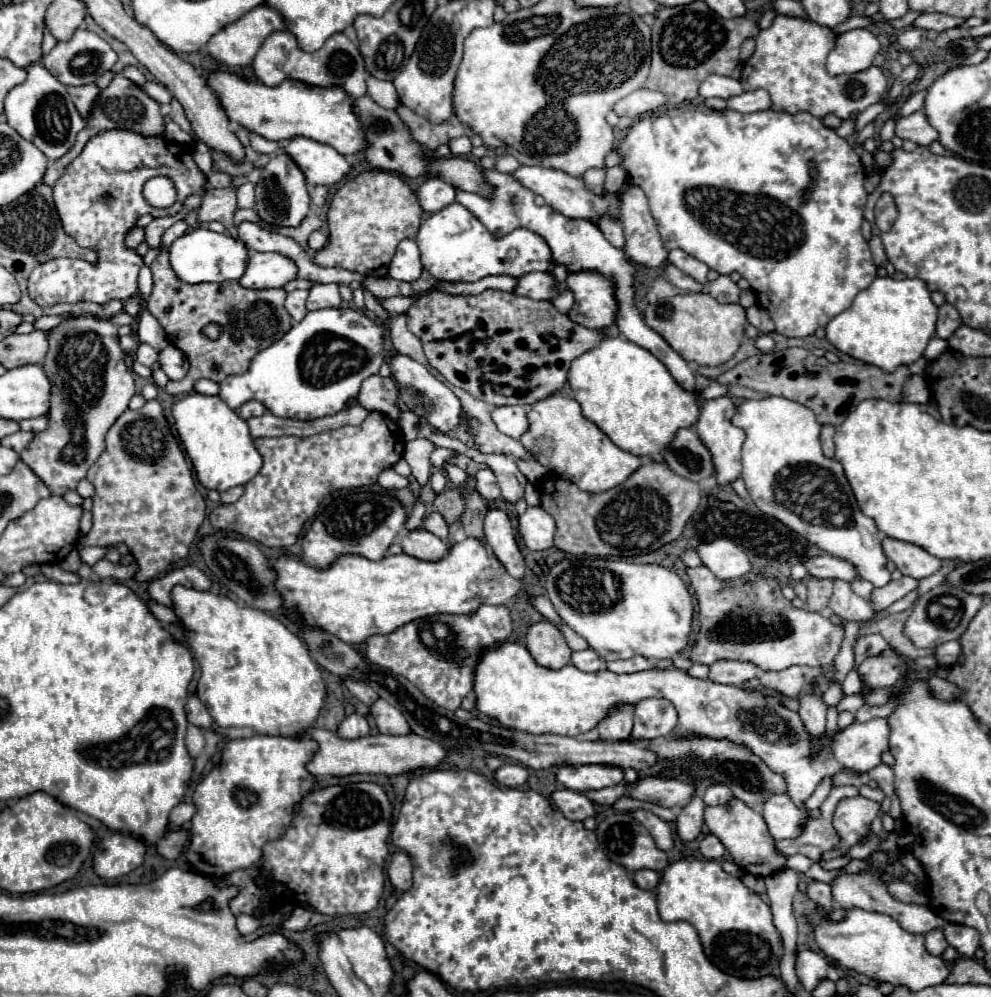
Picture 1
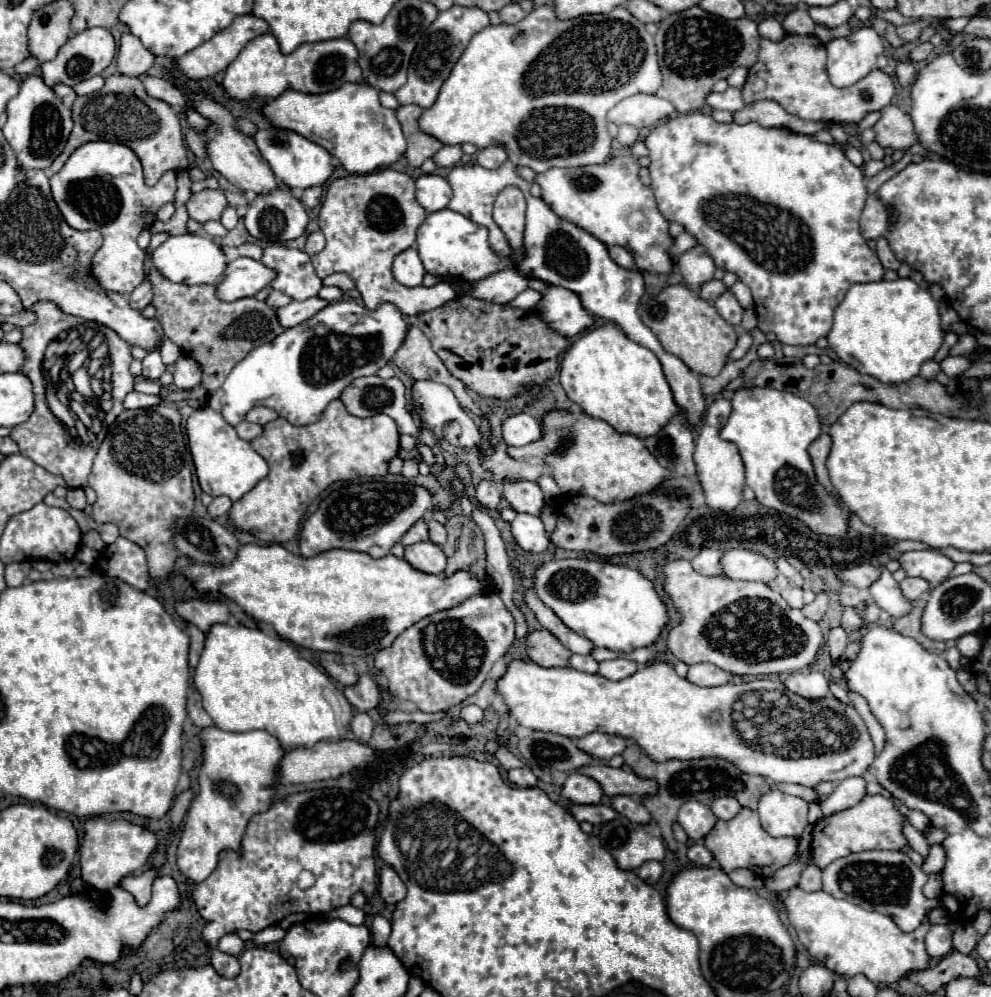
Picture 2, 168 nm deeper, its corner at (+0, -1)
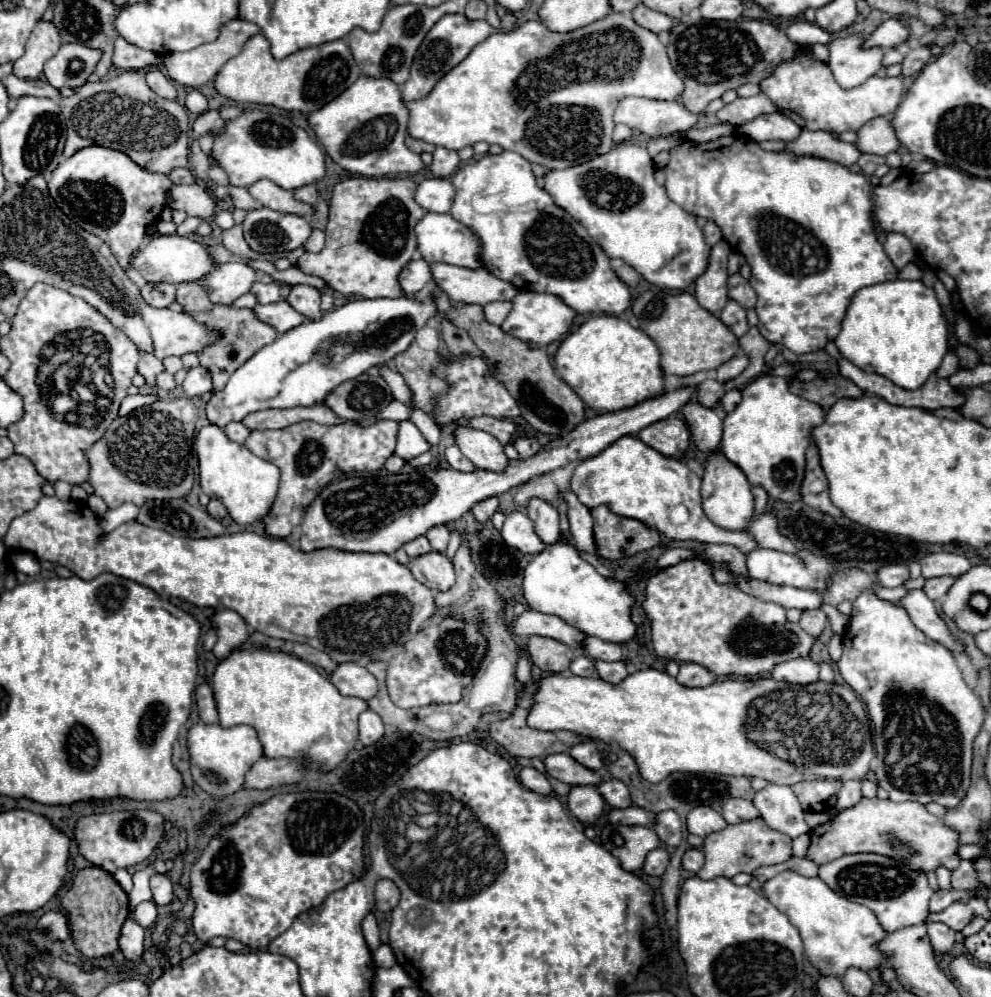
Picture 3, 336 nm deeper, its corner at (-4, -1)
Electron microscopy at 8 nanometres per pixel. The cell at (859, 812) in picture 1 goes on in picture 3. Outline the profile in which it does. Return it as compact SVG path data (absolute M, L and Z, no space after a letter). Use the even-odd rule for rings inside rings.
M861 798L859 804L839 812L829 822L821 824L811 832L811 844L805 858L821 866L845 854L873 852L893 858L915 872L935 872L939 866L945 866L953 872L961 864L961 858L957 854L959 846L959 834L945 826L941 818L933 816L919 802Z

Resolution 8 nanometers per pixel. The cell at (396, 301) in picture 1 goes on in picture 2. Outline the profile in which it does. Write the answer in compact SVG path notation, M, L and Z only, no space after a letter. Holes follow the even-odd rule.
M385 168L333 180L319 212L319 226L327 244L319 254L311 256L313 268L319 278L333 272L347 272L357 282L357 290L369 310L377 310L385 302L395 304L405 316L435 310L463 294L471 284L441 280L437 288L407 288L391 274L393 258L415 246L415 232L425 218L427 212L415 200L415 180L403 172Z

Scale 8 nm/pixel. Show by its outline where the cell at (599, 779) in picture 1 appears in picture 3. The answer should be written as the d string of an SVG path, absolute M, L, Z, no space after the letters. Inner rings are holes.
M573 786L569 792L567 806L569 814L575 820L583 824L595 824L605 810L605 800L595 786Z

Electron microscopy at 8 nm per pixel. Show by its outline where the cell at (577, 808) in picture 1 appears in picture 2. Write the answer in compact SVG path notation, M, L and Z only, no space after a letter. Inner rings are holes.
M571 804L571 814L577 822L589 824L605 824L617 816L617 812L611 806L603 804Z

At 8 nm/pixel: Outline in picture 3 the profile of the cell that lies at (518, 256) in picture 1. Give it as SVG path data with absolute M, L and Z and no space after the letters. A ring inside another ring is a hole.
M427 212L421 218L421 222L415 226L415 234L417 234L417 250L425 262L447 262L447 264L473 268L473 270L481 266L481 260L479 260L481 244L477 242L477 236L467 226L457 222L451 214Z

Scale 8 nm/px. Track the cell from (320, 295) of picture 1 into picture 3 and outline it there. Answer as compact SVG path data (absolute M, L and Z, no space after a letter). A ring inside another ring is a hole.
M285 300L275 302L275 304L257 304L253 308L253 312L261 322L273 326L281 334L303 322L301 314L297 314L297 310L293 310L289 306L289 302L285 302Z

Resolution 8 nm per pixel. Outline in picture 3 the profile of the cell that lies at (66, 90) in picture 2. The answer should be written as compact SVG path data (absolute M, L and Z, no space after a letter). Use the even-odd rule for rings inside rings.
M9 74L3 80L7 94L11 98L21 98L21 96L45 96L45 98L57 98L59 92L57 88L49 86L49 82L41 82L41 80L21 80L15 74Z

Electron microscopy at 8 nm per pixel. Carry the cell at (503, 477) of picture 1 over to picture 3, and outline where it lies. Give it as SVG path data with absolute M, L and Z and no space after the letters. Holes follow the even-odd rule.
M533 498L527 506L529 518L535 524L535 532L541 538L543 544L555 544L559 540L559 512L555 506L549 506L547 502L541 502L539 498Z

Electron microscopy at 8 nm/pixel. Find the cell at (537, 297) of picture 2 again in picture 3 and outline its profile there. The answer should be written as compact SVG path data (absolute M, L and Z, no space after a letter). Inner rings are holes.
M489 302L483 306L483 312L485 312L485 318L491 322L491 324L501 324L507 314L511 310L511 302Z

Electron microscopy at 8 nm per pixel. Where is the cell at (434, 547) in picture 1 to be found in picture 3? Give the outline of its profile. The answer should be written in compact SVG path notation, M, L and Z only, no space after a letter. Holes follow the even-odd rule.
M423 554L421 558L411 560L409 568L415 580L419 580L431 590L449 590L455 584L455 570L451 560L445 558L445 554Z

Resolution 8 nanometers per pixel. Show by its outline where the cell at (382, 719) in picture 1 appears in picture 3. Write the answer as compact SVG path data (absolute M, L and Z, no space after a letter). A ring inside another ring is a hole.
M355 662L337 664L335 670L329 672L329 680L343 696L369 700L373 698L373 694L377 694L377 680L373 678L373 674L369 674L363 666Z

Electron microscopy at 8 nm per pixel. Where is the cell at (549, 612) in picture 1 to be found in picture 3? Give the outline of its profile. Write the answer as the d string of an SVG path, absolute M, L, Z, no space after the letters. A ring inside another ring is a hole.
M589 636L585 640L585 654L591 656L593 660L607 660L607 662L627 660L625 650L623 650L621 644L605 642L605 640L599 640L599 638L593 638L593 636Z

